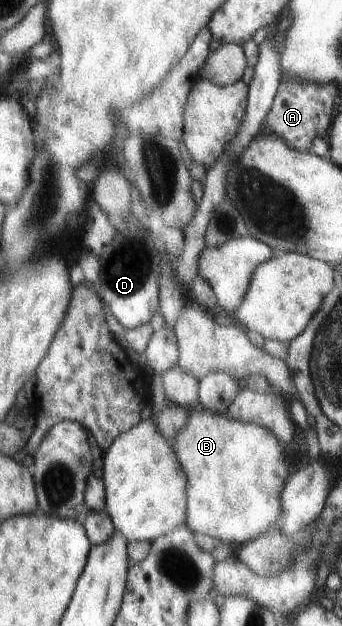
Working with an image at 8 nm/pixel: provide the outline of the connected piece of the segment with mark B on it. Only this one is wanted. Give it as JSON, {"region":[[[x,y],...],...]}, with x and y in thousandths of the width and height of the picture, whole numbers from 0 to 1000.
{"region":[[[588,652],[558,653],[544,682],[506,704],[509,720],[553,765],[550,835],[570,853],[602,853],[687,875],[737,866],[789,850],[827,823],[825,788],[842,741],[830,735],[827,714],[795,690],[760,677],[705,674],[667,663],[637,663]]]}

